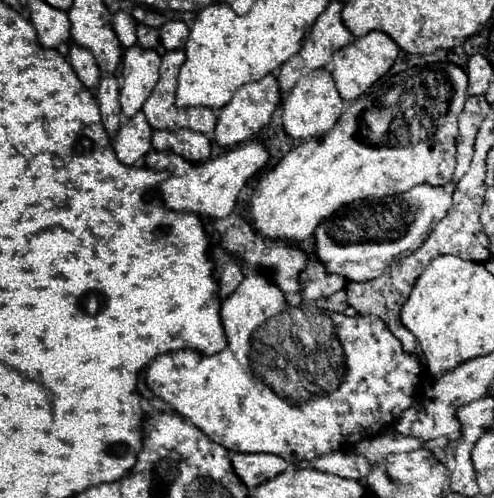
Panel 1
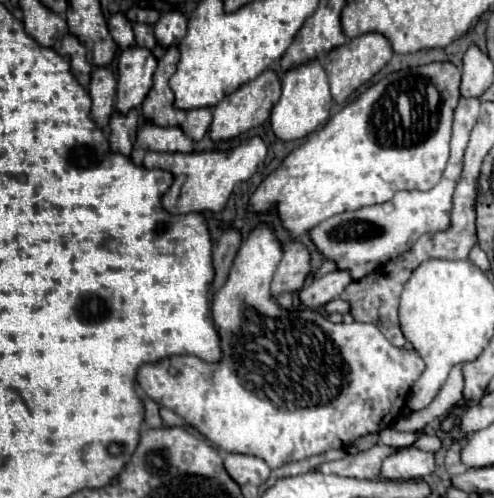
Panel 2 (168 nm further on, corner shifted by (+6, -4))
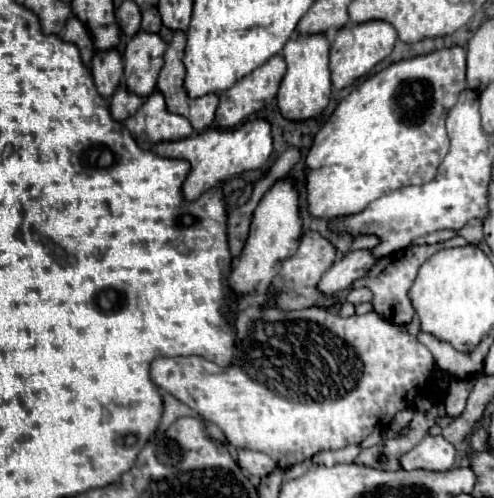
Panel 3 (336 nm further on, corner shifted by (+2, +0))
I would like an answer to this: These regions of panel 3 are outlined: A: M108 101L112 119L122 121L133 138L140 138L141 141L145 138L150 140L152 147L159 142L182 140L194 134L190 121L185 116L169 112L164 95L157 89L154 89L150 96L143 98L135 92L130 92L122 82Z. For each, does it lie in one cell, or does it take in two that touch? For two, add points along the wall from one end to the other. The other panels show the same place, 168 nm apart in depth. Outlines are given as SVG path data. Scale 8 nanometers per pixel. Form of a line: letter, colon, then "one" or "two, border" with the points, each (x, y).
A: two, border (144, 98), (132, 115), (121, 120)

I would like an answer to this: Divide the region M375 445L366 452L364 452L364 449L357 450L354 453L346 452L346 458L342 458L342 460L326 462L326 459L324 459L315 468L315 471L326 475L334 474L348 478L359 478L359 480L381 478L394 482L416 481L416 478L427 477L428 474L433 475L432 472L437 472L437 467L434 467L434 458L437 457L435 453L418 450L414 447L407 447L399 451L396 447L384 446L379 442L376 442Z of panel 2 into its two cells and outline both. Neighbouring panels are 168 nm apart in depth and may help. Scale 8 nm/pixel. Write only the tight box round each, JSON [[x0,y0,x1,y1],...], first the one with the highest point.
[[315,442,398,480],[379,447,437,481]]

